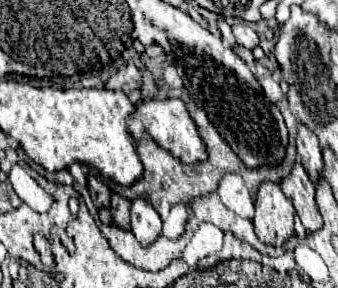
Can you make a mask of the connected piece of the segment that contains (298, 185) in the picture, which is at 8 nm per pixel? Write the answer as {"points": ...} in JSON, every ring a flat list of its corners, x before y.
{"points":[[296,162,292,174,280,182,282,192,292,200,306,232,316,232,322,228,322,216,318,212,316,200,314,200,314,182,308,178,306,170,300,162]]}

